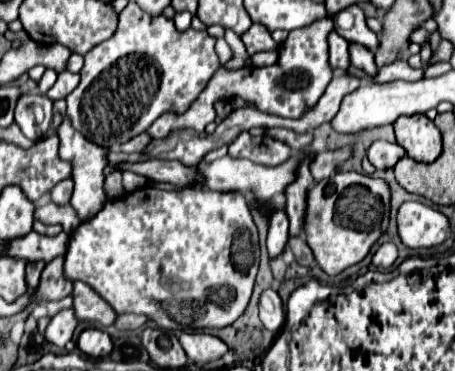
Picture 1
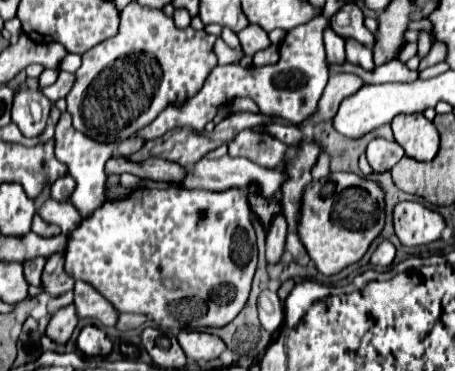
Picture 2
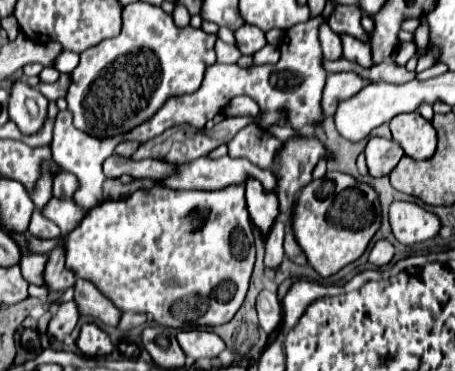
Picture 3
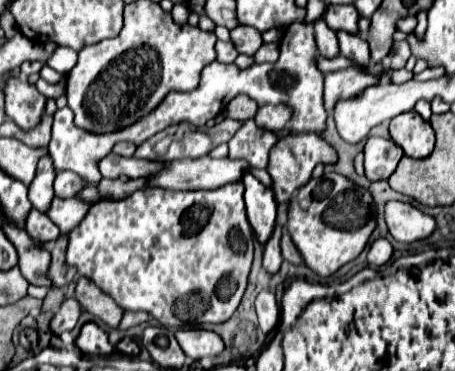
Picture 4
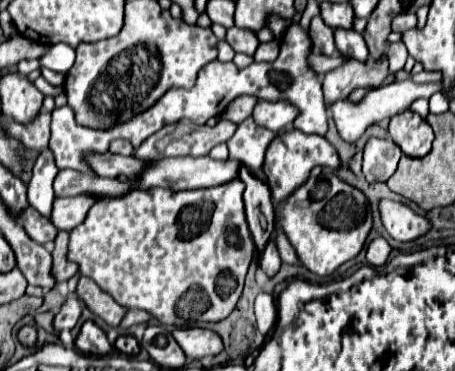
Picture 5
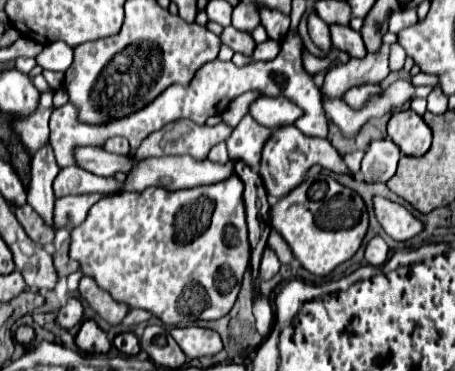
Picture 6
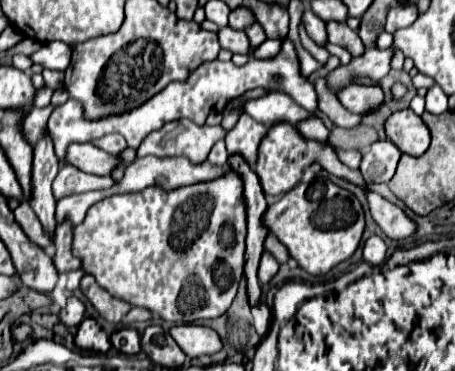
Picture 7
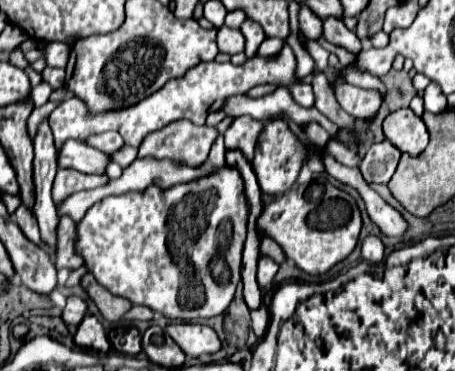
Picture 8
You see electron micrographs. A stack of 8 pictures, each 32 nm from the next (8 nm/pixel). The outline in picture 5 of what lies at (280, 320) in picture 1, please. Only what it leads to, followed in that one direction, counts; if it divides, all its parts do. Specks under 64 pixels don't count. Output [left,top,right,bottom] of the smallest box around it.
[254,292,278,334]

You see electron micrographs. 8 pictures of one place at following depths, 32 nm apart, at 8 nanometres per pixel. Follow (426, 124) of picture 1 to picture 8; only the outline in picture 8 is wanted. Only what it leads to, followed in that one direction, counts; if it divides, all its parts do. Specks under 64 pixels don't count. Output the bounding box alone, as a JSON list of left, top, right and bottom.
[384,108,430,156]

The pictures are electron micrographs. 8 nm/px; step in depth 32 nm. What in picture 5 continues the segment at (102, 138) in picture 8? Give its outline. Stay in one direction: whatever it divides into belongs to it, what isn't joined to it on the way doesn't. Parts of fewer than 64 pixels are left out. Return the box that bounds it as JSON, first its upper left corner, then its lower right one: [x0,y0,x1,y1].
[110,140,134,156]

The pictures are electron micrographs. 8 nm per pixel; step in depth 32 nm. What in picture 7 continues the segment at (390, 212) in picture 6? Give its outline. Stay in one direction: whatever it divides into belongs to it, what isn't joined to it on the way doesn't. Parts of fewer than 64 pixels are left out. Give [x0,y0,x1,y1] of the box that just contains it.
[368,192,418,240]

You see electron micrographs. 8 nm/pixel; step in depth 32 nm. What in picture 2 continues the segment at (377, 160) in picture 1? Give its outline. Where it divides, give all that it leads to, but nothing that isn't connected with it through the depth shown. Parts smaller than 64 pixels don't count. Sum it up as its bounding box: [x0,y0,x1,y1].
[366,138,404,172]

